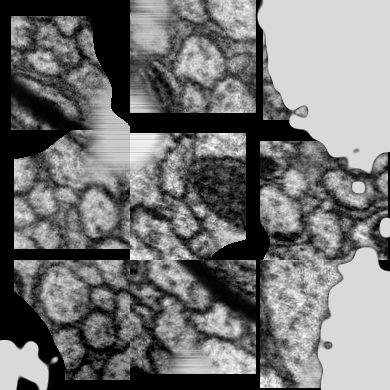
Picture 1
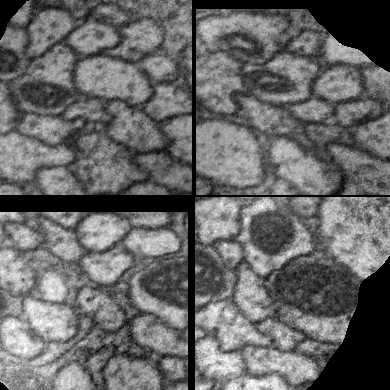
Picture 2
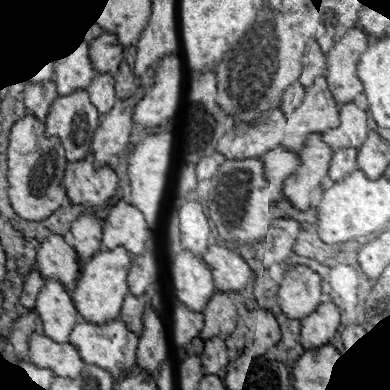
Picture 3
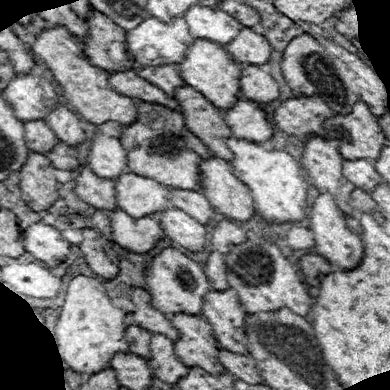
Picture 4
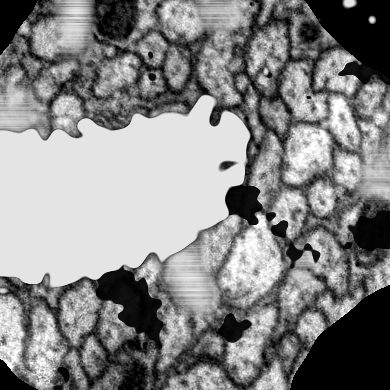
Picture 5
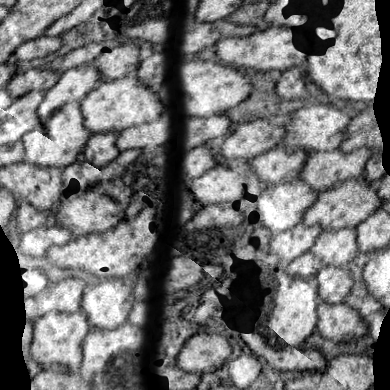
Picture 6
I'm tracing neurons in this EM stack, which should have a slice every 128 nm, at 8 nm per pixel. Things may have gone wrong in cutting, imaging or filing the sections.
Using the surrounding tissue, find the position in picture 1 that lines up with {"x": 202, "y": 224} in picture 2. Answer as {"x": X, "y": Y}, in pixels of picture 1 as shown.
{"x": 192, "y": 64}

